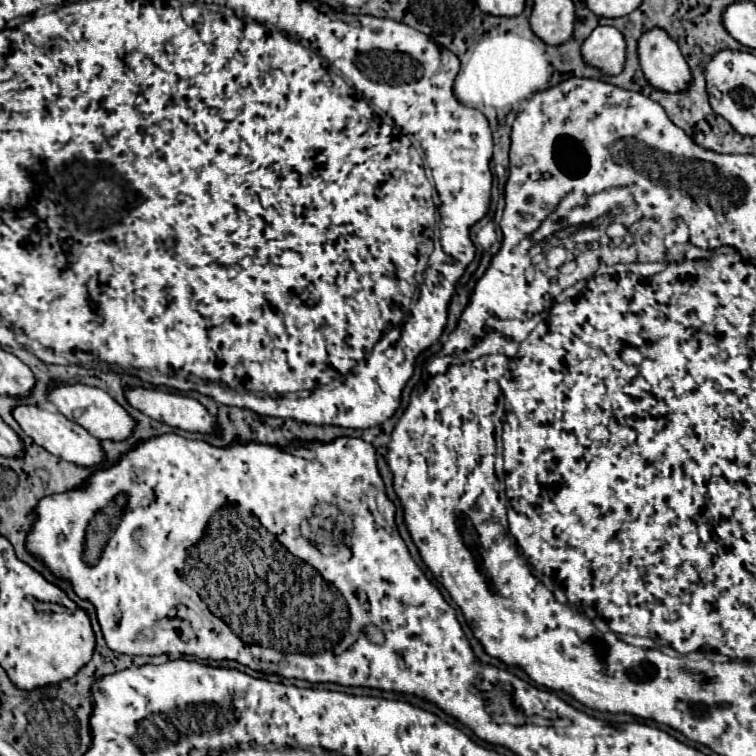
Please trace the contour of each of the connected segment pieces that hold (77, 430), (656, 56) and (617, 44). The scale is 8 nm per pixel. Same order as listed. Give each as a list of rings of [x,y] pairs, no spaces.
[[[18,406],[14,410],[14,418],[20,422],[22,430],[30,438],[34,438],[34,442],[38,442],[42,448],[46,448],[50,454],[54,454],[62,460],[72,462],[72,464],[82,466],[82,468],[94,468],[94,466],[106,464],[106,452],[102,450],[100,440],[90,436],[80,424],[68,420],[60,412],[46,410],[46,408],[40,408],[40,406]]]
[[[648,30],[638,42],[640,66],[646,80],[662,92],[684,92],[688,88],[690,66],[678,44],[664,30]]]
[[[598,26],[582,44],[582,56],[588,66],[616,76],[624,68],[626,42],[614,26]]]

